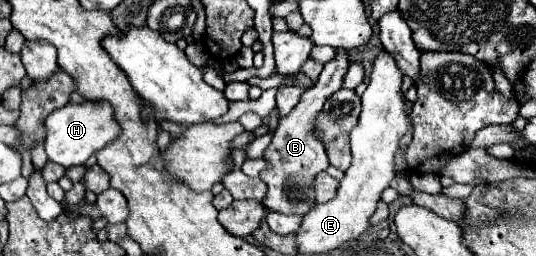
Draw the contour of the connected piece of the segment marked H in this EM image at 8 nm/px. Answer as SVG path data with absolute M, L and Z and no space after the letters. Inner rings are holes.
M85 100L81 104L67 104L63 108L53 110L47 116L47 136L45 136L45 150L51 162L57 162L65 168L81 166L85 160L105 148L109 142L113 142L119 136L119 124L113 120L113 108L109 104L93 104L91 100Z

